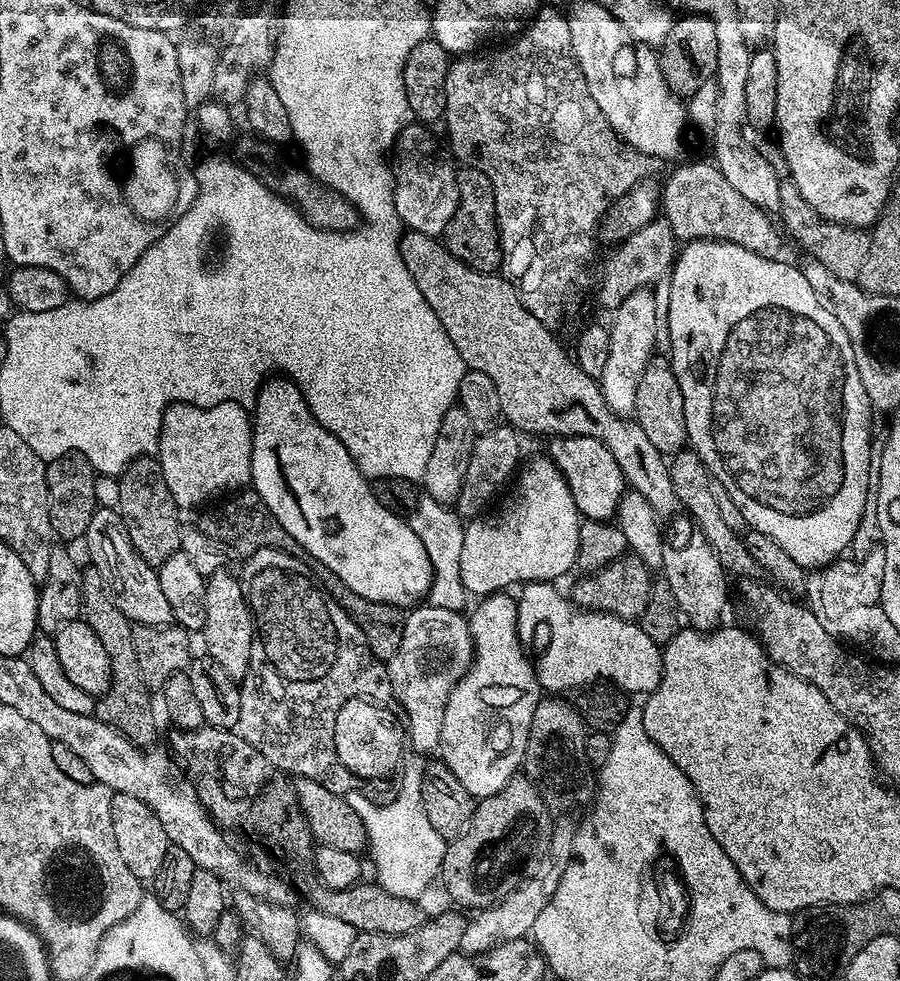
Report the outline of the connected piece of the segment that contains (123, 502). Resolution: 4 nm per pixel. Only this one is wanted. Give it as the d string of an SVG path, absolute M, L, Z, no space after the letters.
M155 455L139 456L137 460L132 461L118 477L120 483L120 504L118 511L124 528L128 532L128 537L132 543L132 549L149 564L150 567L158 569L161 564L175 552L181 551L181 533L180 516L182 509L174 502L170 494L170 486L166 486L166 478L160 469L160 461Z

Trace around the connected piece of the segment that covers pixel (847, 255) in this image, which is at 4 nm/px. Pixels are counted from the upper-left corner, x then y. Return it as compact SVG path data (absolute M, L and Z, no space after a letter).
M791 178L781 179L778 198L780 199L778 215L781 220L779 223L782 225L783 231L787 235L789 232L796 239L797 246L802 251L809 252L812 255L809 257L815 263L826 266L826 270L830 270L838 278L855 281L856 275L866 263L866 257L870 250L869 233L845 224L835 224L833 220L822 218L818 214L818 210L814 210L814 206L810 206L810 202L806 202L806 198L802 198L798 186Z

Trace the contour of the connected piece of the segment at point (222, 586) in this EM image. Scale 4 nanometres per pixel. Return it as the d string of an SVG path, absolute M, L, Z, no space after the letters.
M216 572L205 582L206 622L202 629L203 651L234 681L243 681L248 667L254 661L254 612L248 604L249 597L244 594L244 586L235 575Z

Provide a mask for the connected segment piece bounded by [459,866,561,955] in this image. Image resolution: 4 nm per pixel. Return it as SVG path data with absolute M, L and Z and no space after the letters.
M547 866L528 880L523 881L506 899L484 909L479 909L469 917L466 931L462 934L459 949L465 955L480 955L489 949L503 944L505 940L523 940L531 933L538 914L542 914L542 906L554 898L554 890L558 890L561 869Z

